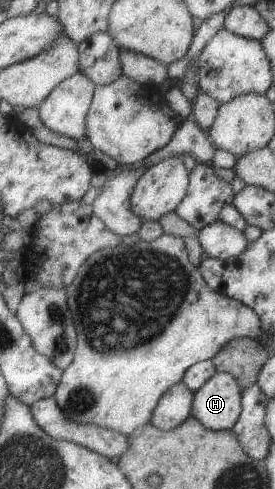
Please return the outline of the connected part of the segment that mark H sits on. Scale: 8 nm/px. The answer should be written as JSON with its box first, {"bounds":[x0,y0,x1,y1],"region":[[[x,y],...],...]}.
{"bounds":[192,373,243,430],"region":[[[218,373],[198,392],[192,415],[212,430],[232,430],[243,412],[243,391],[230,373]]]}

